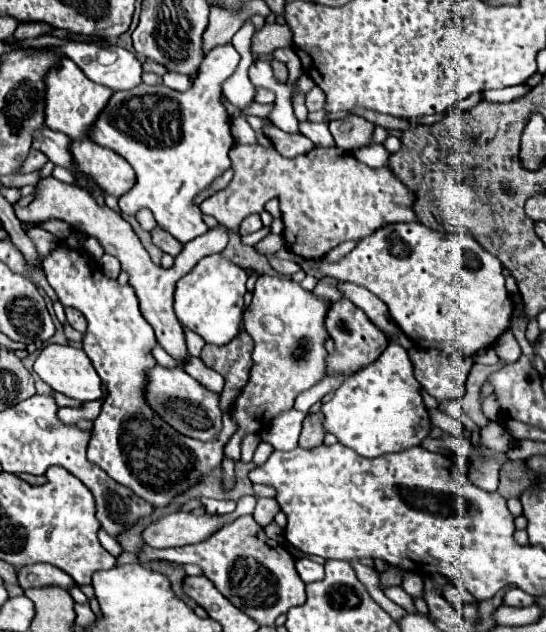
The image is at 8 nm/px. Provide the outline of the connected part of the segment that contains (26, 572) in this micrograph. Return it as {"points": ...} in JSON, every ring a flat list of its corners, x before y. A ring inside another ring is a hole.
{"points":[[36,563,34,567,20,567,16,569,18,571,18,581,20,581,20,587,22,589,42,589,42,587,62,587,66,591,70,591,72,587,76,587,74,579,64,573,62,569,58,567,50,567,50,565,40,565]]}

